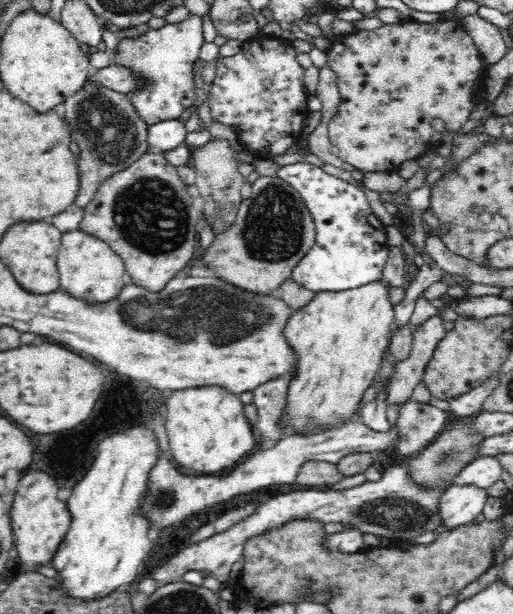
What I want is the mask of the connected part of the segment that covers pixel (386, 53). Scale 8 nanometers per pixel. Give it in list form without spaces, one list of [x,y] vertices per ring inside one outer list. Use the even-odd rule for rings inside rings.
[[[405,20],[369,31],[355,30],[335,37],[326,53],[326,65],[335,72],[340,93],[340,106],[328,121],[329,140],[342,161],[365,173],[396,171],[403,163],[416,161],[433,151],[442,138],[442,134],[431,126],[434,118],[444,121],[446,131],[460,131],[481,100],[479,93],[487,63],[458,21],[420,23]],[[477,96],[479,101],[473,102]]]

